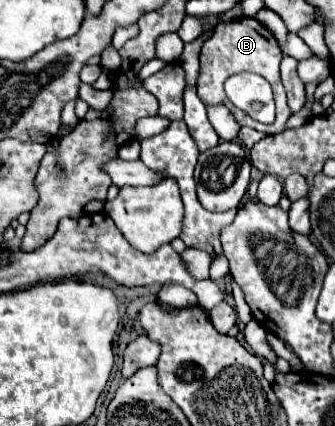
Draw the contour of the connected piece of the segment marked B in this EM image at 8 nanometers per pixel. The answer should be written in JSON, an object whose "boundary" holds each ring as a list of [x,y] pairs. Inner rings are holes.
{"boundary":[[[239,18],[233,22],[223,22],[215,28],[213,36],[203,44],[199,58],[201,58],[201,70],[199,70],[199,78],[197,78],[197,94],[205,106],[225,104],[241,126],[249,126],[249,128],[255,128],[255,130],[265,132],[265,134],[277,134],[277,132],[285,130],[287,120],[291,116],[291,110],[287,108],[285,88],[283,88],[281,78],[279,78],[281,50],[277,46],[277,40],[269,34],[269,30],[265,30],[265,26],[261,26],[255,18]],[[235,72],[253,72],[253,74],[259,74],[265,80],[269,80],[269,84],[275,90],[275,102],[277,102],[277,120],[273,124],[267,126],[267,124],[261,124],[257,120],[251,120],[245,112],[235,110],[235,106],[227,100],[227,96],[223,92],[223,84]]]}

